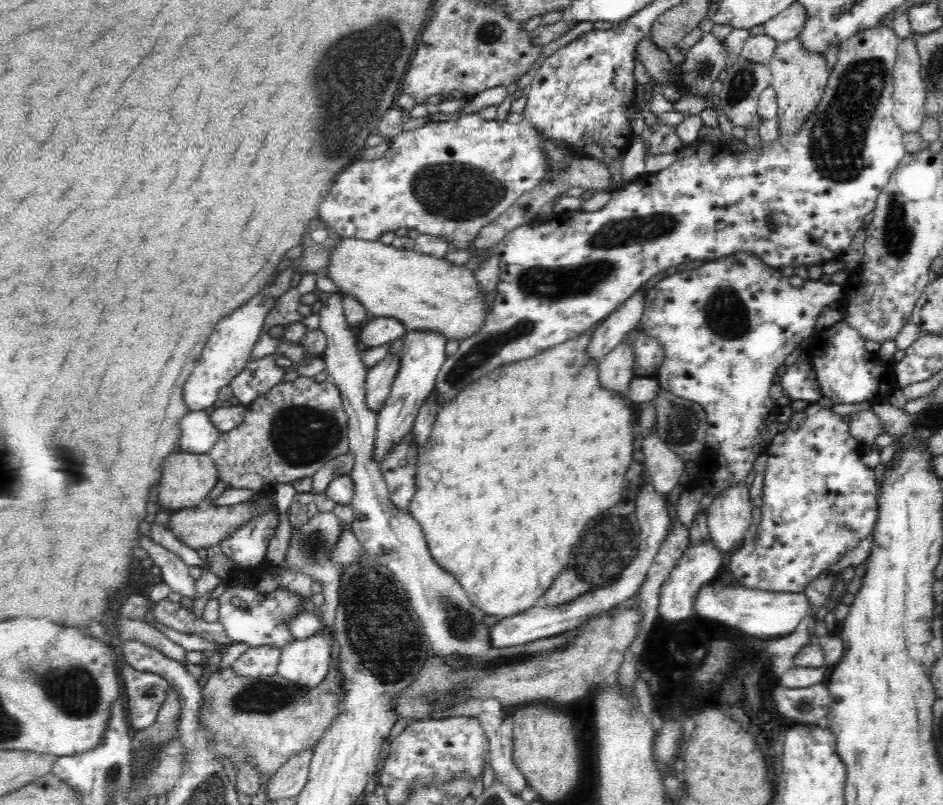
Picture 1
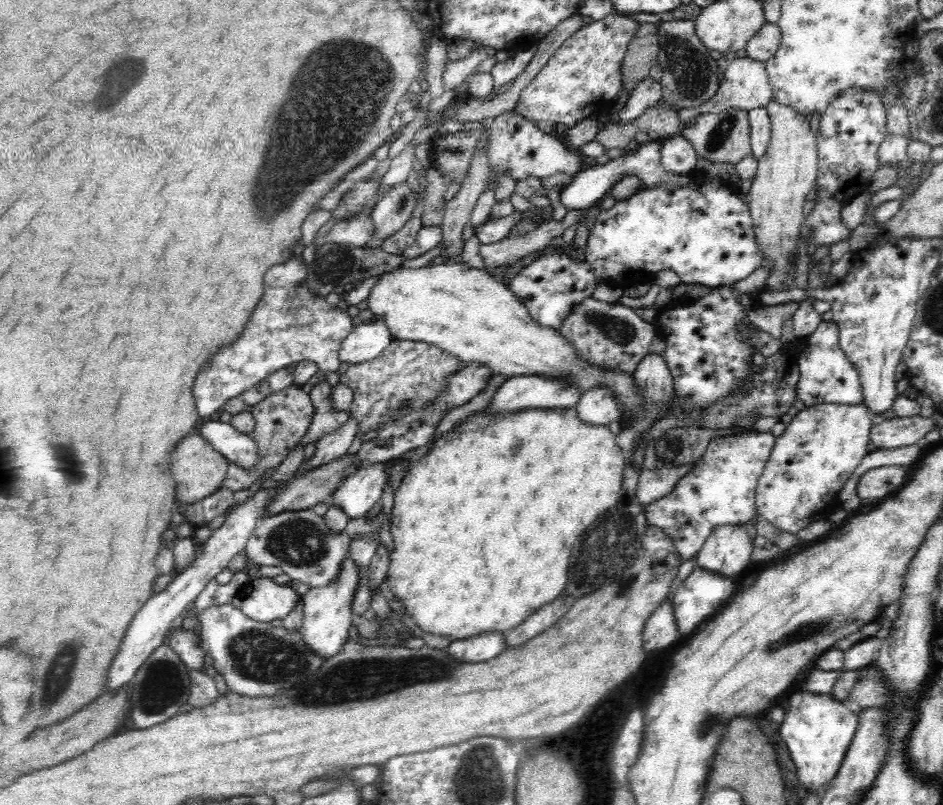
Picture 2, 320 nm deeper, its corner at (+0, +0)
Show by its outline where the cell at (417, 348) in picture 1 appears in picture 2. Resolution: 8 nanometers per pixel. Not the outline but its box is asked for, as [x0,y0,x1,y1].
[328,463,386,520]

